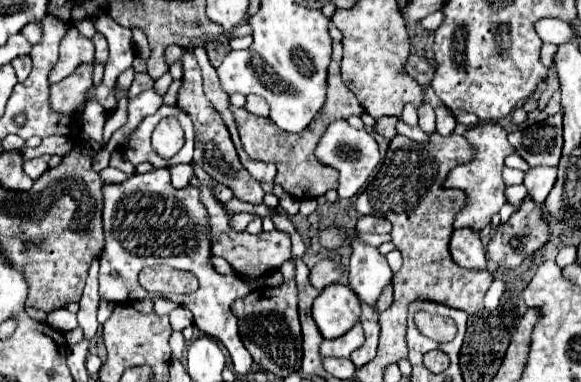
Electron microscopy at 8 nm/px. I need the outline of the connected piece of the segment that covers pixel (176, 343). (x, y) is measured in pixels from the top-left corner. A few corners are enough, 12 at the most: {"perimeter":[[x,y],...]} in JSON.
{"perimeter":[[182,333],[170,335],[172,359],[180,359],[186,343]]}

